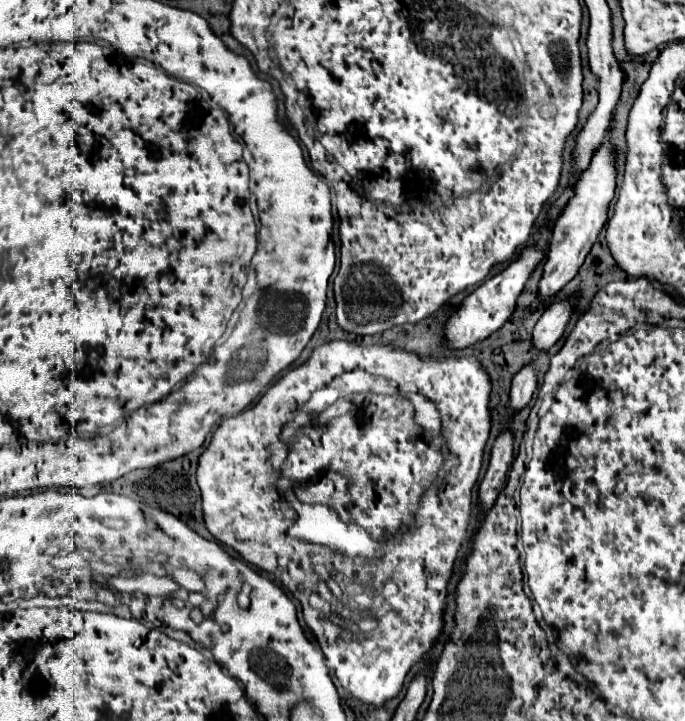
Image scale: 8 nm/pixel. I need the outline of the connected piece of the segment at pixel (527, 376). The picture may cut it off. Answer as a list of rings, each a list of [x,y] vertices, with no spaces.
[[[528,362],[528,364],[512,378],[512,392],[510,392],[512,412],[522,410],[522,408],[530,402],[534,390],[536,390],[536,370],[534,370],[532,364]]]

